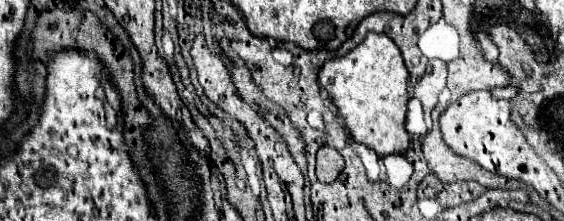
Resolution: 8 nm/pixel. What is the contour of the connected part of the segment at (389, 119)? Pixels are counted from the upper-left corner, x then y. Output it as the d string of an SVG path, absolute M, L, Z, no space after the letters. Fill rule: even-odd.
M370 32L360 46L340 58L332 58L322 66L318 80L330 92L340 114L350 126L350 134L358 144L378 152L380 158L388 154L404 154L410 146L406 132L406 104L408 94L408 68L400 48L386 34Z

